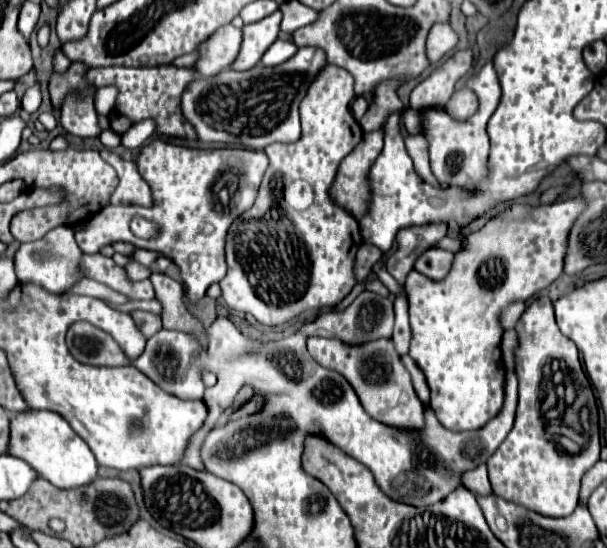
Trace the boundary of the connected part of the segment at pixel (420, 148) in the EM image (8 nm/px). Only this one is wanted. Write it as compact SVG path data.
M408 136L406 138L406 150L414 162L416 174L420 174L420 178L424 178L424 182L438 186L436 178L428 170L428 140L424 136Z

